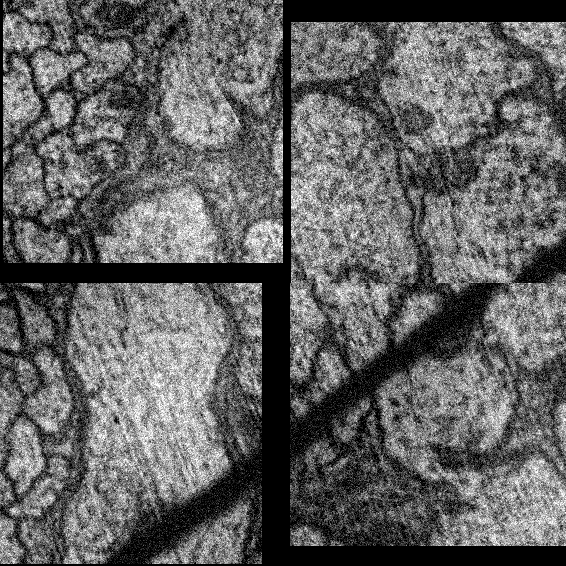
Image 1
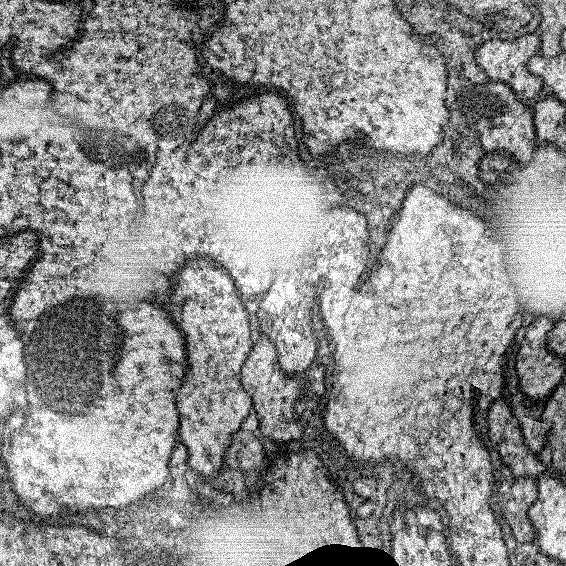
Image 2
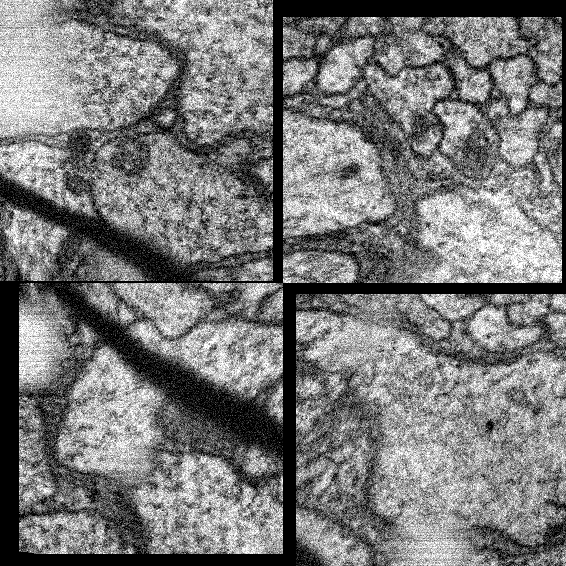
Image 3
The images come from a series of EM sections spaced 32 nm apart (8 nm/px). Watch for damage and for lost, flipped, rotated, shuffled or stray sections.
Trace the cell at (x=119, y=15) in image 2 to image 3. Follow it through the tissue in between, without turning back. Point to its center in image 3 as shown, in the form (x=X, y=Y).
(x=166, y=204)

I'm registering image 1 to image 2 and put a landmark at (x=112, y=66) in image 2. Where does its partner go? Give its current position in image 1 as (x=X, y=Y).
(x=468, y=64)

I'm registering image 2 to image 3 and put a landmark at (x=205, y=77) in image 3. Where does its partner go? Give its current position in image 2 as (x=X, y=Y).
(x=266, y=68)

